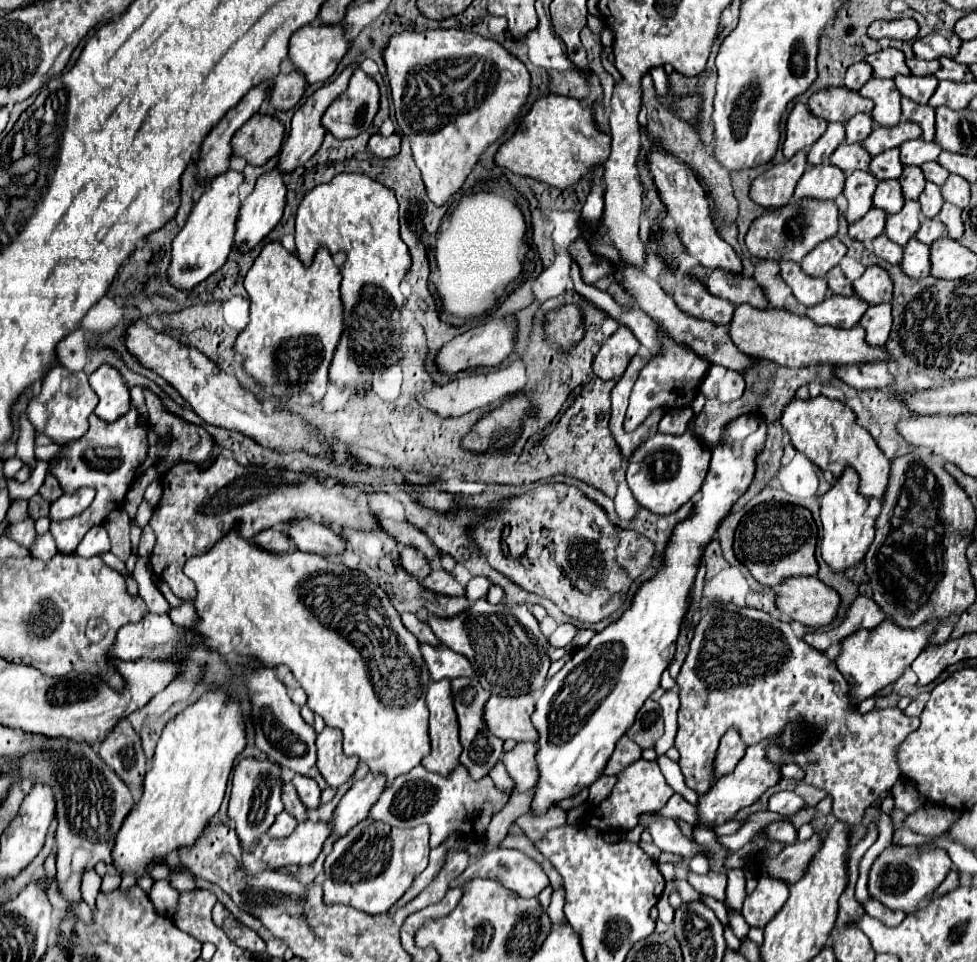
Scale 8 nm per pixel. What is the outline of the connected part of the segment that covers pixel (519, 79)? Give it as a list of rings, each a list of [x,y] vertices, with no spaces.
[[[460,29],[402,31],[390,37],[382,51],[396,111],[396,123],[410,139],[414,161],[422,173],[430,201],[442,207],[466,181],[478,157],[512,123],[530,93],[530,73],[500,43]]]

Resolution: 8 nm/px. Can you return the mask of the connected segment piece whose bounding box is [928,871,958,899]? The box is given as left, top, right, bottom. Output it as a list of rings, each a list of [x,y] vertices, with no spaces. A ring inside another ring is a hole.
[[[950,871],[950,873],[946,875],[946,881],[944,881],[944,883],[940,883],[940,889],[936,889],[934,893],[930,893],[930,895],[928,895],[928,899],[938,897],[938,895],[944,895],[944,893],[952,891],[954,887],[958,887],[958,873],[956,873],[956,871]]]

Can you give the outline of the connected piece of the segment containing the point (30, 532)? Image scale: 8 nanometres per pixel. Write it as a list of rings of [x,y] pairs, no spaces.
[[[26,517],[24,521],[18,521],[18,523],[12,523],[12,529],[8,533],[8,539],[16,541],[18,545],[24,545],[28,547],[36,537],[36,531],[34,531],[34,521],[30,517]]]

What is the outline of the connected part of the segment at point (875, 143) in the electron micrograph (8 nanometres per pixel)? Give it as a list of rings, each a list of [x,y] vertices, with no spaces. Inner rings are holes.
[[[900,121],[900,125],[892,127],[892,129],[874,129],[864,141],[862,147],[872,155],[880,155],[888,149],[900,147],[904,141],[910,139],[918,139],[922,133],[922,129],[918,125],[912,125],[910,121]]]

